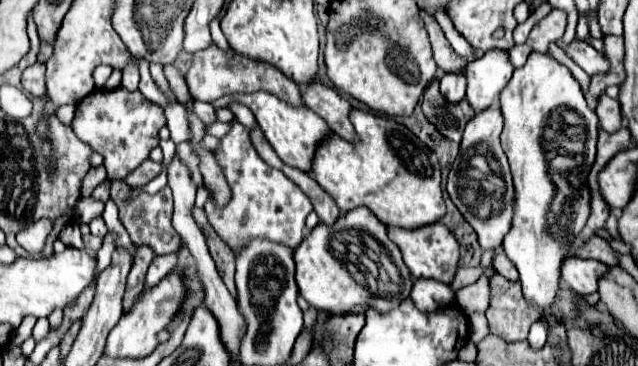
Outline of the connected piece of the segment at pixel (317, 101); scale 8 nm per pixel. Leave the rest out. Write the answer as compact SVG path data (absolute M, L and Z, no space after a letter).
M313 81L305 87L303 101L311 111L315 111L319 117L327 121L327 125L335 135L343 137L345 141L359 143L359 137L349 121L351 103L343 99L337 91L333 91L331 87L325 87L319 81Z

